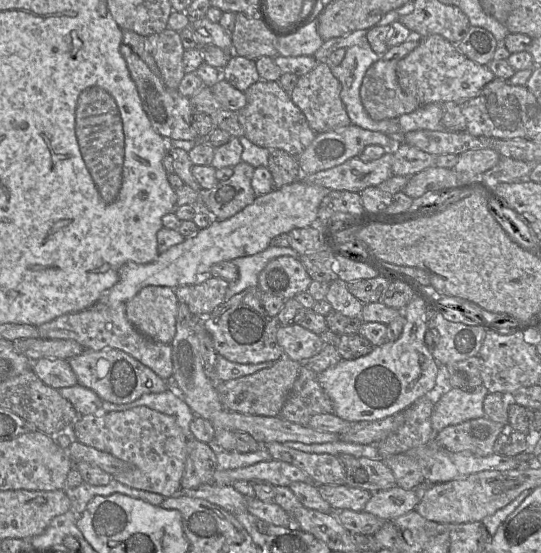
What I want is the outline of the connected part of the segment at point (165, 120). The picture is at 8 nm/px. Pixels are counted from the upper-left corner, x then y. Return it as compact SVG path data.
M123 30L120 52L126 60L141 98L143 109L153 128L166 140L200 141L196 132L192 129L193 109L190 98L164 84L156 61L147 50L146 37L131 30Z

